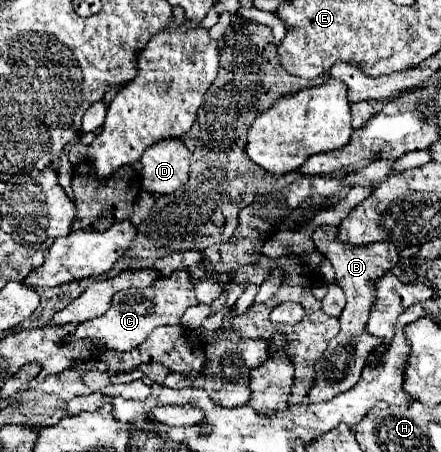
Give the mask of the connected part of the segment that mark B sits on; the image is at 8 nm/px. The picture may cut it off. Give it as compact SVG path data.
M320 226L312 236L316 248L330 260L336 272L336 284L346 294L346 308L340 314L342 330L336 338L330 340L322 360L316 364L316 386L352 386L360 380L360 372L366 366L372 350L376 350L382 340L374 338L366 332L368 314L372 304L376 302L376 292L372 292L370 284L382 278L398 264L398 250L392 242L380 242L376 246L348 246L338 240L338 226Z

